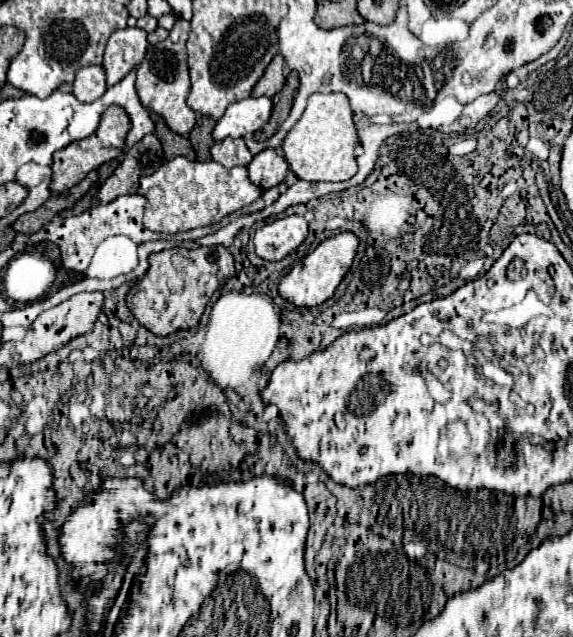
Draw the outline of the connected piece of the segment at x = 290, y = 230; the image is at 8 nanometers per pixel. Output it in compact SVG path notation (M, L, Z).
M288 215L270 221L256 229L254 247L256 255L266 261L280 261L294 251L308 235L308 221L300 215Z

